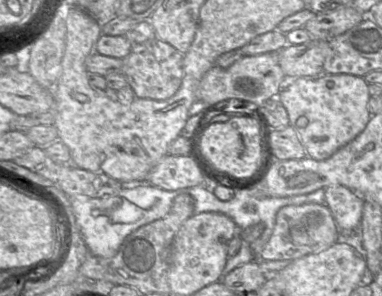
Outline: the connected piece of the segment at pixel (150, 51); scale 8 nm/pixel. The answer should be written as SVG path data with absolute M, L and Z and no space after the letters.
M154 38L133 45L130 53L123 58L122 73L137 98L166 100L177 92L182 83L183 54L170 44Z

